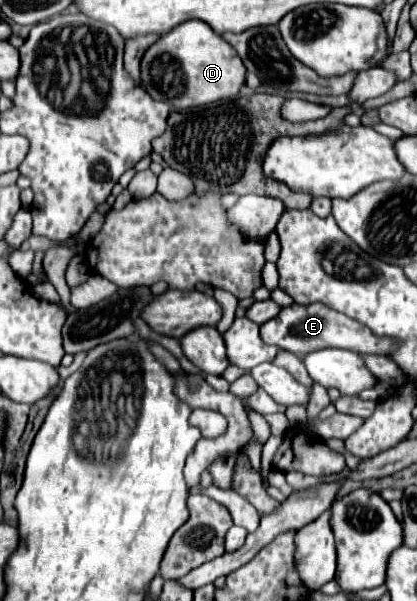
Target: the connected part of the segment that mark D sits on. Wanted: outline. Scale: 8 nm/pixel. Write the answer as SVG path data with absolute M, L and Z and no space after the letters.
M199 19L185 21L173 31L161 35L141 59L141 85L145 91L177 111L235 97L245 85L245 75L247 71L237 51Z

